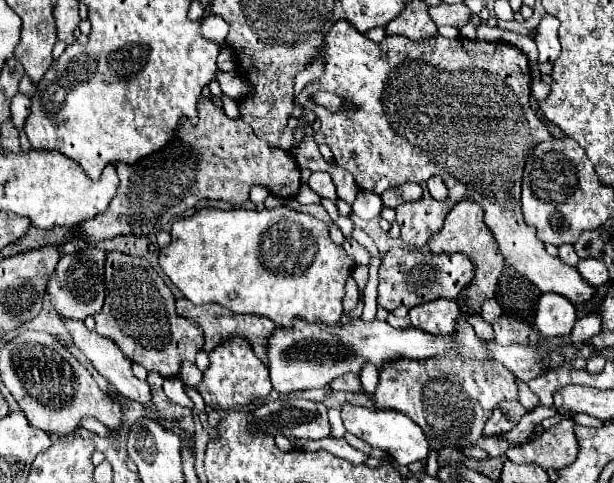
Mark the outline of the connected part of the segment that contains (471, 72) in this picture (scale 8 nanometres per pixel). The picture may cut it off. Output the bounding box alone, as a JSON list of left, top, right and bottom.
[294,21,594,303]

